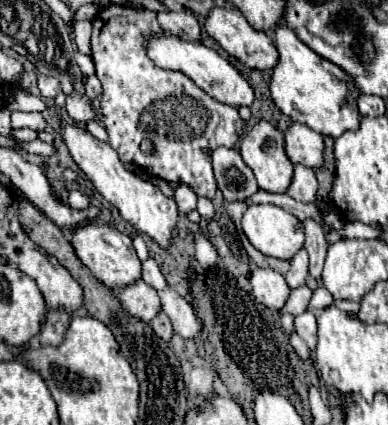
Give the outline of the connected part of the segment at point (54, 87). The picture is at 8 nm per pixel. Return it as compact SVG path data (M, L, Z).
M40 74L40 76L38 76L38 88L40 88L40 94L42 94L44 98L54 98L54 96L60 92L60 82L58 82L58 78L54 78L54 76L44 76L44 74Z

